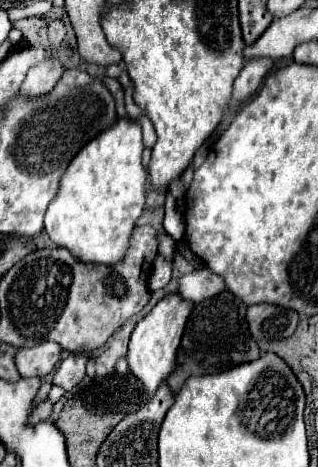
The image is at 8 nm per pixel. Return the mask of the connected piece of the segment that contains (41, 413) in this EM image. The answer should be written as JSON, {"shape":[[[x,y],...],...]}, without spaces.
{"shape":[[[45,400],[37,405],[29,418],[29,424],[35,425],[41,420],[46,420],[49,418],[52,412],[53,404],[54,403],[50,400]]]}

